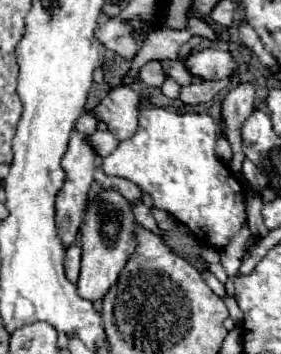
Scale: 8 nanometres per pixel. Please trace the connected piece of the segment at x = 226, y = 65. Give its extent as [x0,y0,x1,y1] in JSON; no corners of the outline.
[185,48,237,80]

